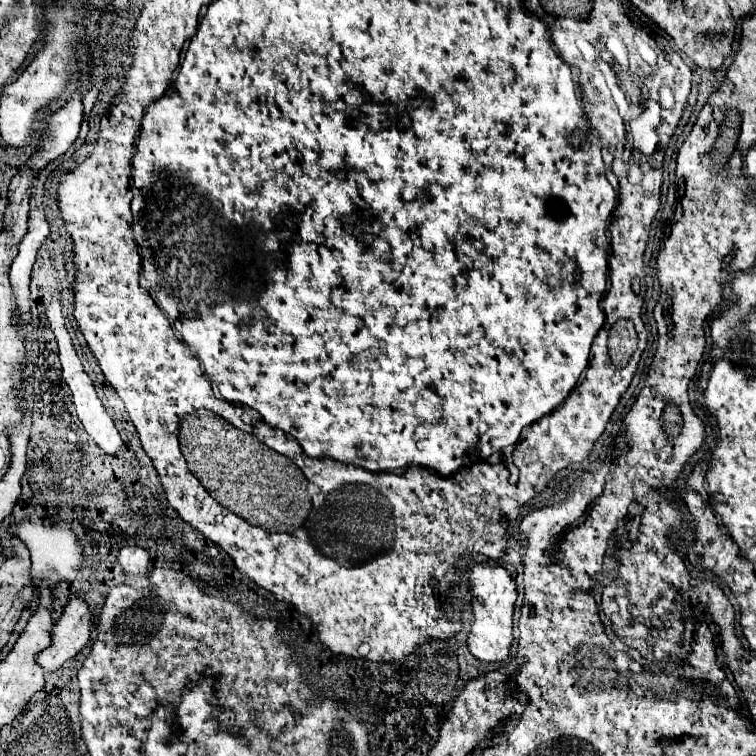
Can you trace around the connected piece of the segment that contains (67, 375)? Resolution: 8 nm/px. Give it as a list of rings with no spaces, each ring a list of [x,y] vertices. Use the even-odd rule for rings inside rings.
[[[51,299],[51,301],[47,303],[47,319],[49,319],[49,327],[51,327],[51,331],[55,333],[55,339],[57,339],[57,343],[59,343],[59,357],[61,357],[61,367],[63,367],[63,381],[65,381],[65,383],[69,385],[69,389],[71,389],[73,405],[75,405],[75,409],[77,409],[77,417],[81,419],[85,431],[95,439],[95,443],[97,443],[105,453],[109,453],[109,455],[117,453],[119,447],[123,445],[123,441],[121,441],[121,437],[119,437],[119,431],[115,429],[113,419],[105,413],[105,409],[103,409],[103,405],[101,405],[101,399],[99,399],[97,393],[95,393],[93,381],[91,381],[89,375],[83,371],[83,365],[81,365],[81,361],[79,361],[79,357],[77,357],[77,353],[75,353],[75,349],[73,349],[71,337],[69,337],[69,333],[67,333],[67,329],[65,329],[65,323],[63,323],[63,313],[61,313],[61,303],[59,303],[59,299]]]

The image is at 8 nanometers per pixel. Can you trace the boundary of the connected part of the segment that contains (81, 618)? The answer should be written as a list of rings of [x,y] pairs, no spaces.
[[[73,597],[71,603],[65,607],[63,615],[53,625],[51,645],[39,651],[35,663],[39,663],[39,667],[43,667],[43,671],[47,673],[59,669],[89,643],[91,627],[93,621],[89,605],[83,599]]]

